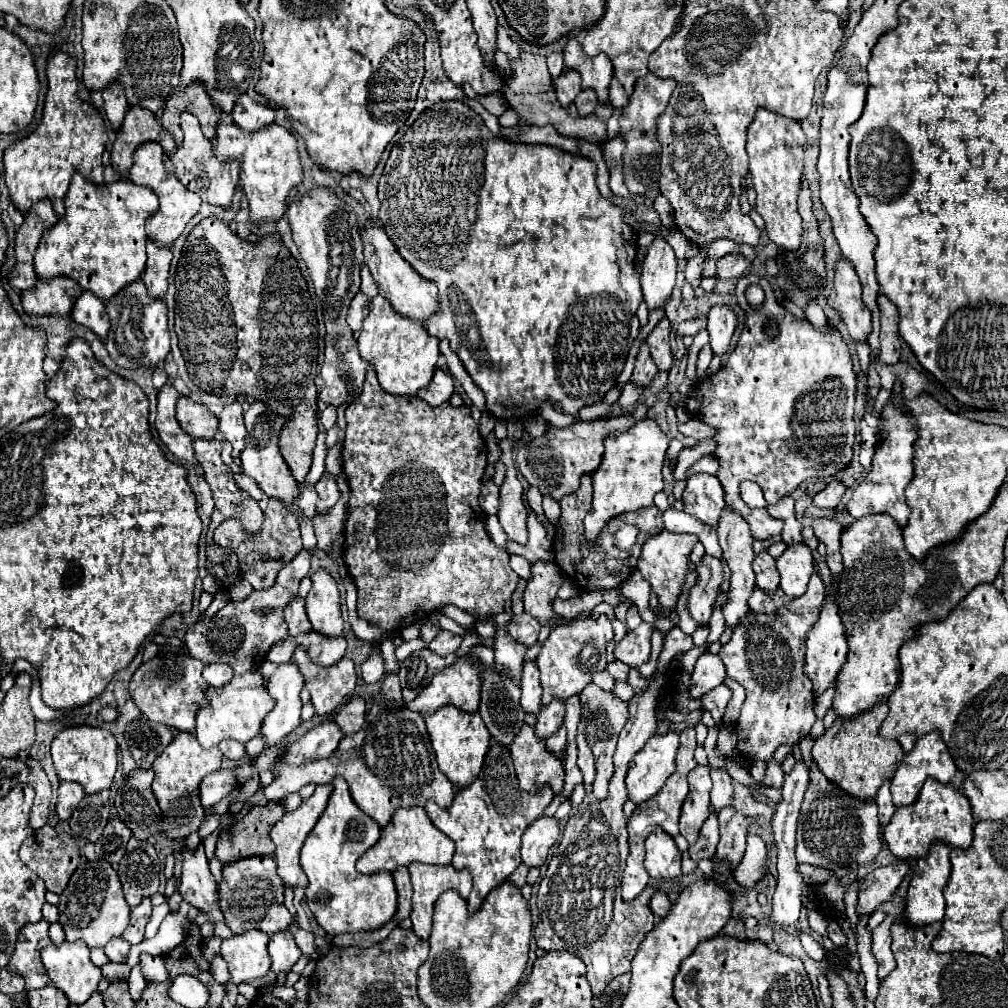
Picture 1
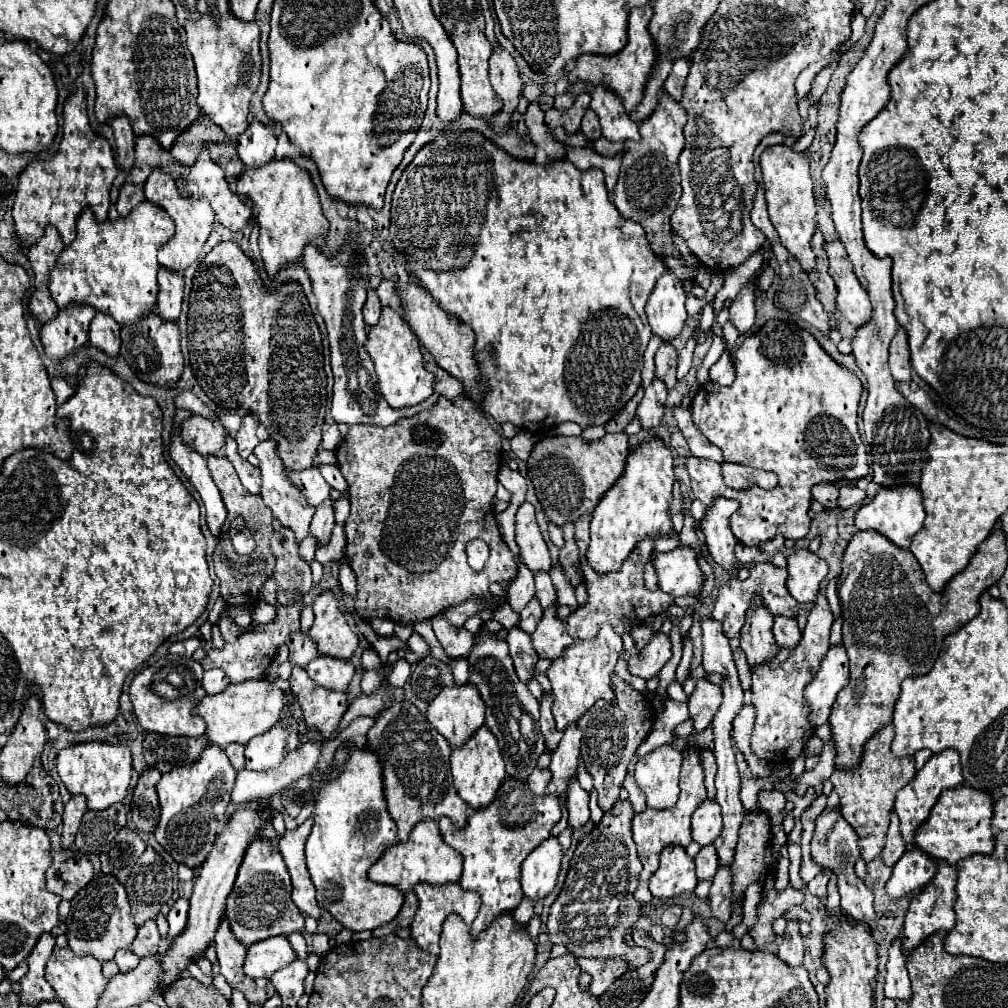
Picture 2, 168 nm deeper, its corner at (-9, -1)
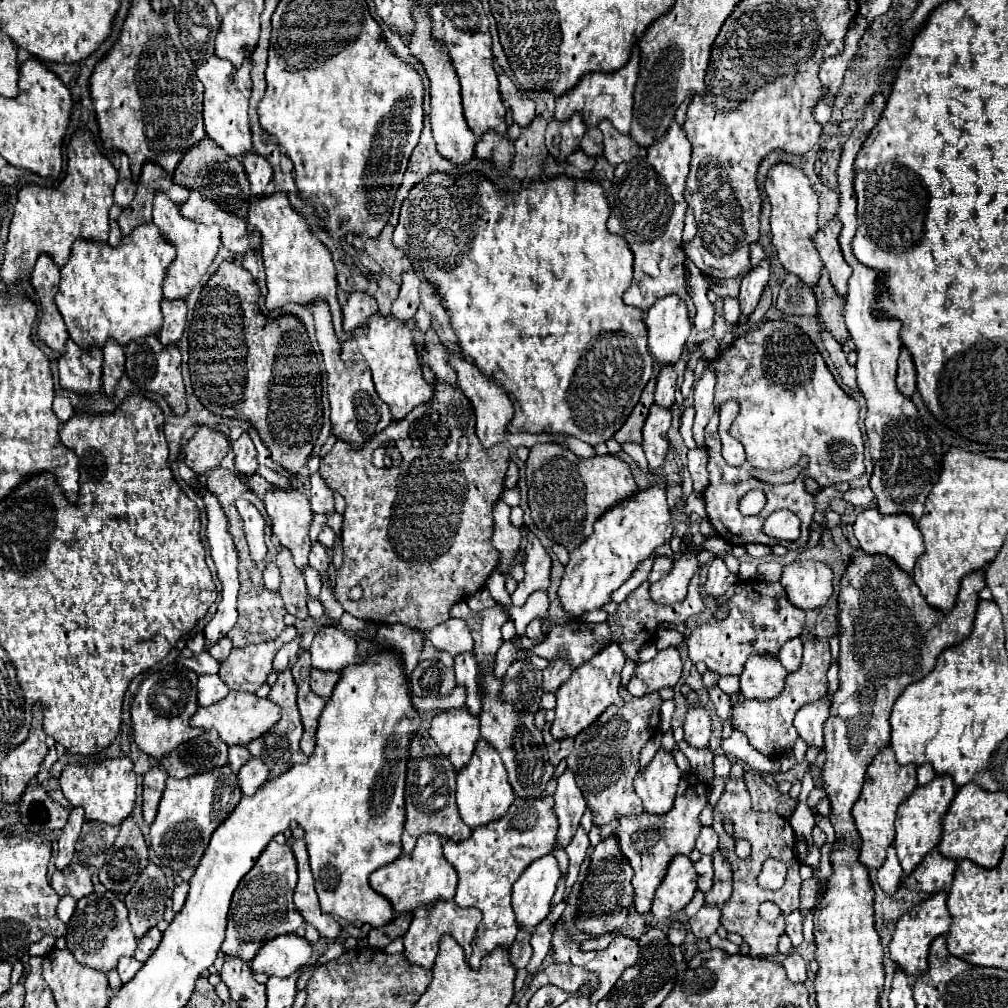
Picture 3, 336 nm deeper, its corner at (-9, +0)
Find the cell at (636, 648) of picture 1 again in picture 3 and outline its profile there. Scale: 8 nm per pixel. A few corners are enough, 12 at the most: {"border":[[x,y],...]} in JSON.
{"border":[[674,646],[636,666],[626,688],[634,696],[674,686],[682,660]]}

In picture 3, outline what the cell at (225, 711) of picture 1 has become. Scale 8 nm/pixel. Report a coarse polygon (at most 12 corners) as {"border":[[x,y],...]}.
{"border":[[252,692],[200,706],[190,726],[250,744],[280,720],[280,708]]}

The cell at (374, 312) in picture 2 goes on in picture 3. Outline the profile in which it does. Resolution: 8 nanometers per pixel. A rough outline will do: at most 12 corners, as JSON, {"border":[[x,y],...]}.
{"border":[[352,292],[342,308],[344,332],[368,324],[378,304],[366,292]]}

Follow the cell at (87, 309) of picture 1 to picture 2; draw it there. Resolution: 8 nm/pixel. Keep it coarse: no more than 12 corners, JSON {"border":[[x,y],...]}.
{"border":[[96,313],[90,343],[116,357],[120,327],[106,313]]}

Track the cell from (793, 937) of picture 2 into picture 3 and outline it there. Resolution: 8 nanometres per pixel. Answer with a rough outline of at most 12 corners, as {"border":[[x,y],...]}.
{"border":[[790,952],[782,966],[788,980],[806,982],[808,968],[798,952]]}

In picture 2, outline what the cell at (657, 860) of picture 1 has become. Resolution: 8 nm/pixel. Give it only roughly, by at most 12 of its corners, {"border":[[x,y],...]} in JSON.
{"border":[[666,847],[650,879],[664,901],[698,885],[694,859],[682,847]]}

